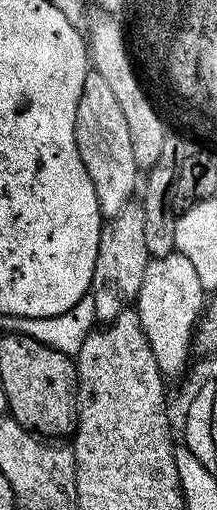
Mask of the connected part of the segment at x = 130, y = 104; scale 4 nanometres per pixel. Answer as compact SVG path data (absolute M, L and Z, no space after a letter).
M93 19L91 21L90 29L92 28L92 33L88 32L86 36L90 51L90 64L95 72L105 76L111 92L118 101L118 106L122 106L122 114L126 117L126 126L130 126L130 146L134 150L137 169L149 170L158 161L162 144L166 141L170 132L162 118L150 106L148 94L131 83L129 75L123 72L113 74L110 71L112 62L113 64L120 64L124 53L127 51L128 44L126 43L125 29L122 27L121 21L119 24L119 19L102 19L106 20L94 21Z

